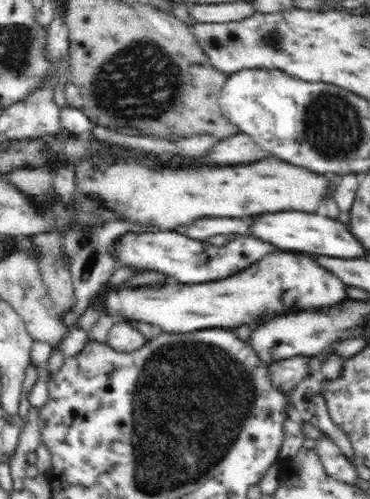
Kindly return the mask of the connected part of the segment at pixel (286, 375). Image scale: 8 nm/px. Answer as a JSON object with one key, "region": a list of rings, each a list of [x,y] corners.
{"region":[[[293,356],[274,362],[271,366],[273,384],[288,394],[309,376],[308,360],[307,356]]]}

